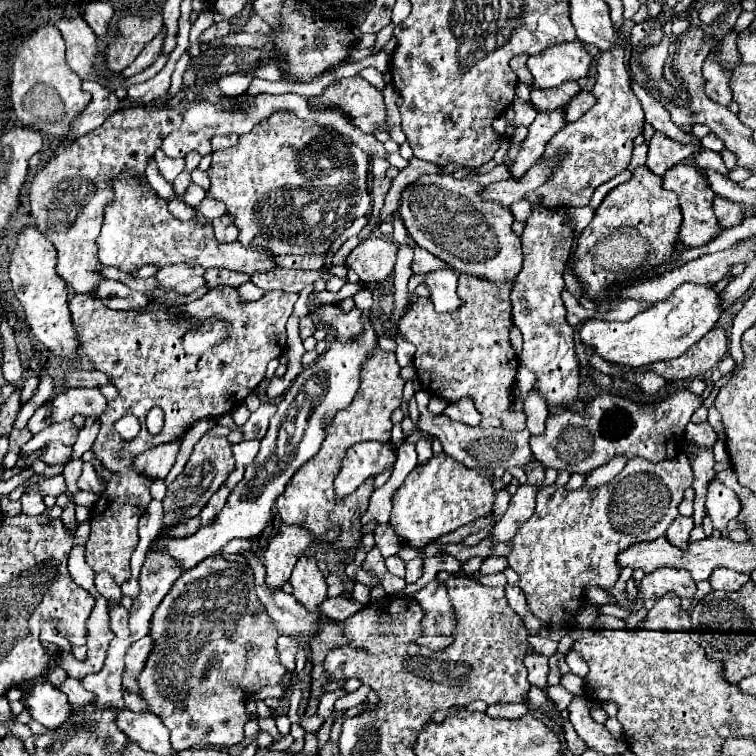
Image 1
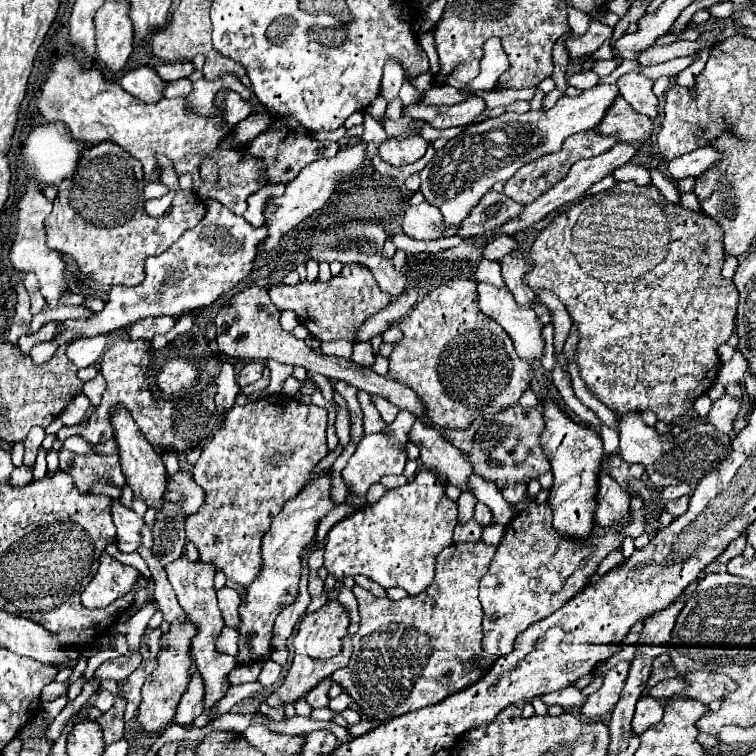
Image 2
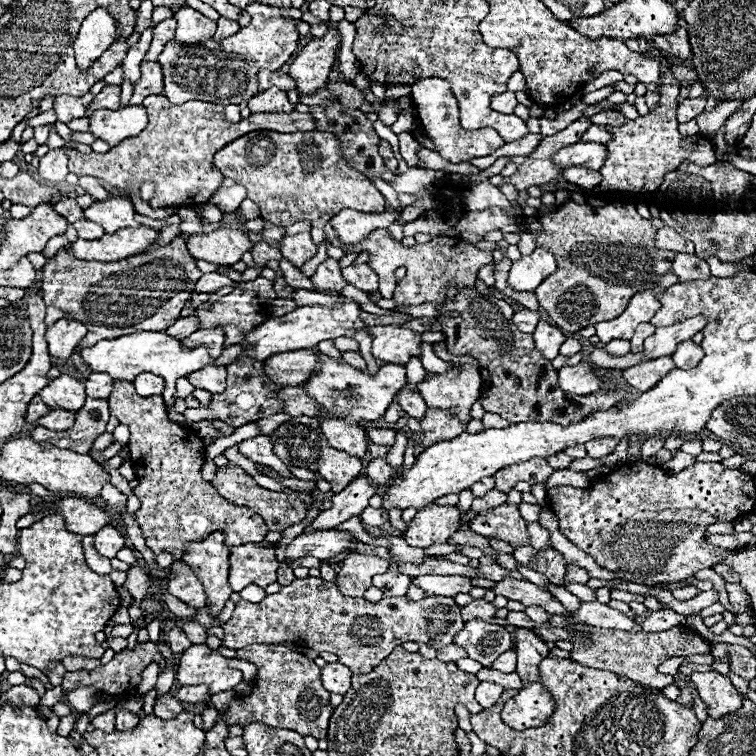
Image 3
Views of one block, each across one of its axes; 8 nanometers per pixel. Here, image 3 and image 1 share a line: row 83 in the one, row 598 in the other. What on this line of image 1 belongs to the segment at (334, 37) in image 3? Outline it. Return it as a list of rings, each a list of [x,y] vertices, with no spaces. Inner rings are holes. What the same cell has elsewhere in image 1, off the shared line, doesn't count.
[[[302,556],[296,566],[294,572],[290,576],[290,584],[294,588],[292,596],[308,610],[308,612],[316,612],[318,606],[326,600],[326,578],[324,574],[318,570],[316,560]]]

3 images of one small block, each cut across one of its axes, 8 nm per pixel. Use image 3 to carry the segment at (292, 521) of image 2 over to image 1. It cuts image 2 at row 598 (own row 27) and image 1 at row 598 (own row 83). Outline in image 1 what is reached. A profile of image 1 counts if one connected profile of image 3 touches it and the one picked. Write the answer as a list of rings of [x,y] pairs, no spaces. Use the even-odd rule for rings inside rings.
[[[208,556],[196,568],[182,572],[152,616],[150,638],[154,640],[154,648],[136,678],[140,696],[146,700],[148,708],[170,728],[172,748],[228,748],[244,739],[244,726],[248,722],[244,710],[246,700],[264,686],[278,684],[286,672],[276,650],[278,636],[280,632],[272,618],[256,598],[254,576],[248,564],[224,560],[222,556]]]

